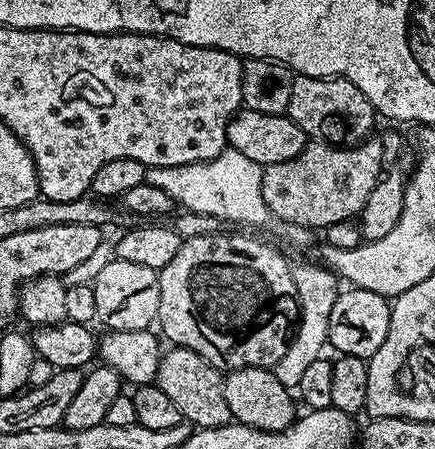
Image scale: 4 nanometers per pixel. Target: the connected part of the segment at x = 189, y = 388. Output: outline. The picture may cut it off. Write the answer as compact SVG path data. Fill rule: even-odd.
M181 345L163 350L158 375L154 384L178 407L181 418L196 429L222 427L232 421L230 406L226 403L225 374L214 368L202 355Z

